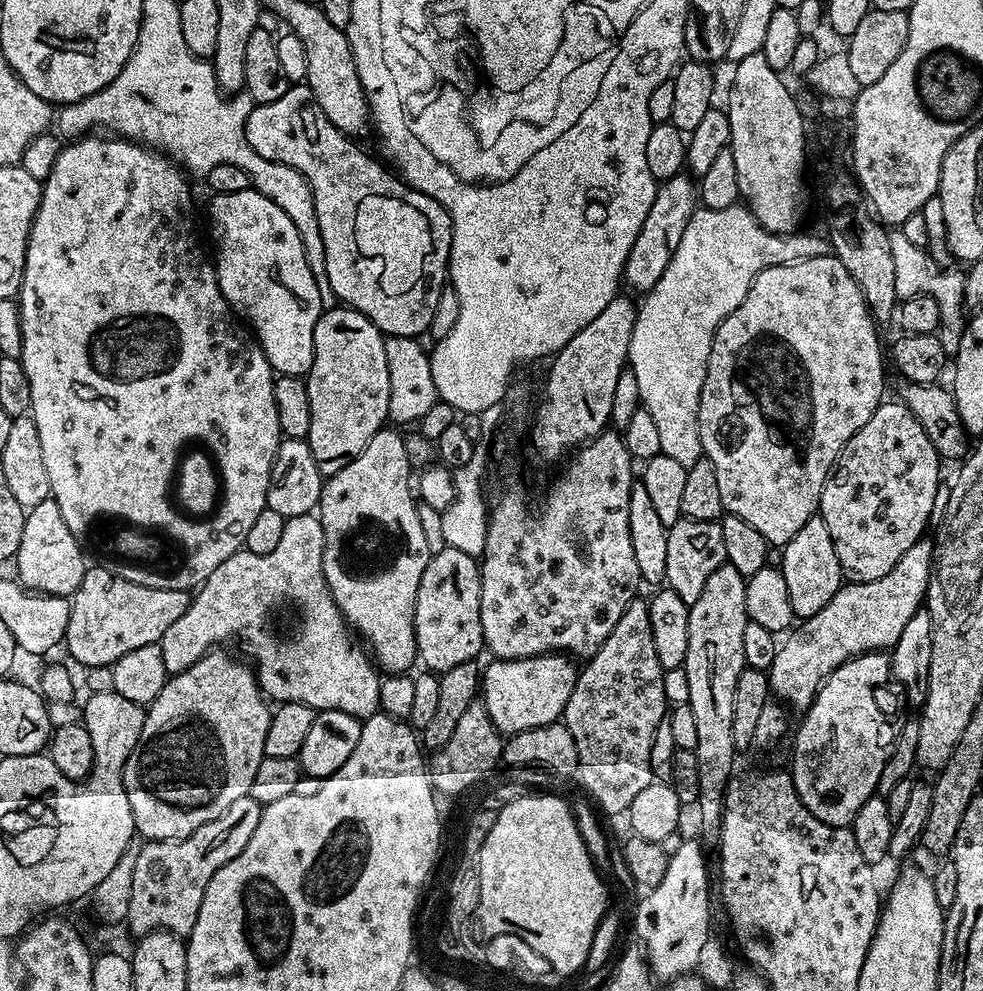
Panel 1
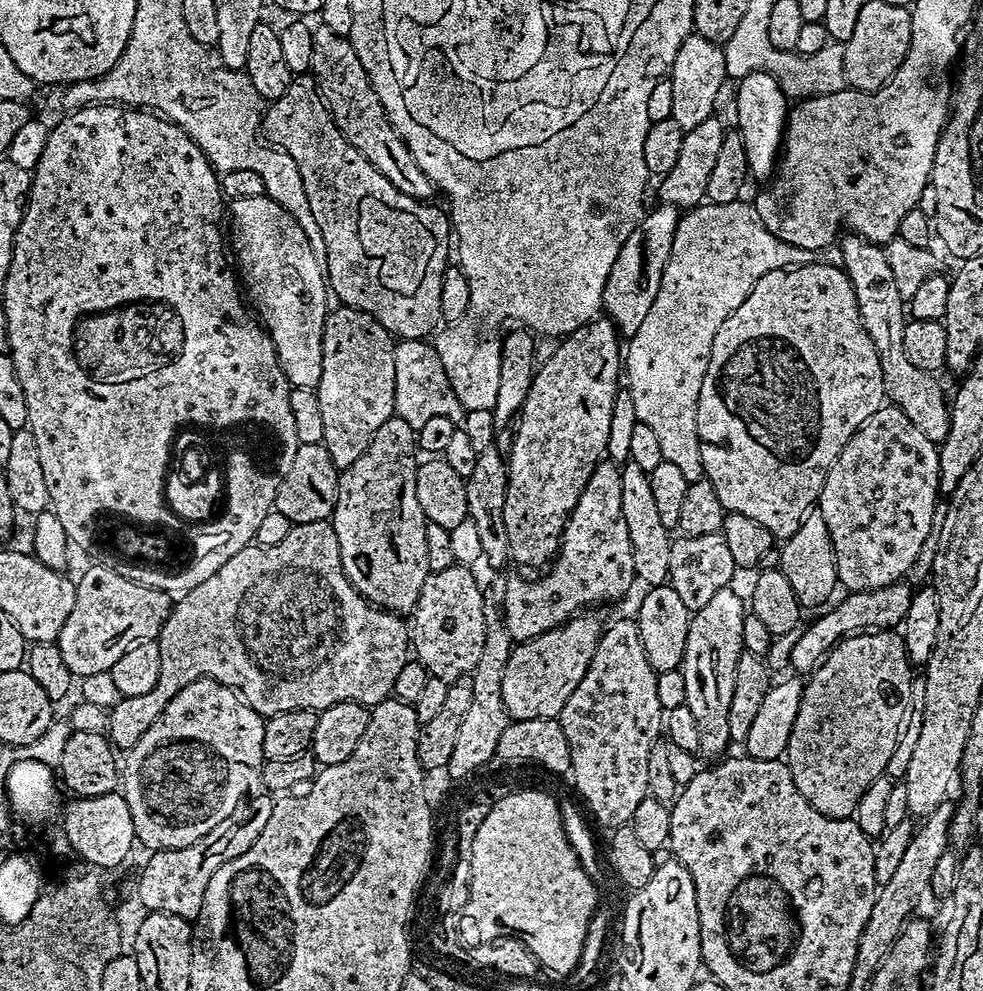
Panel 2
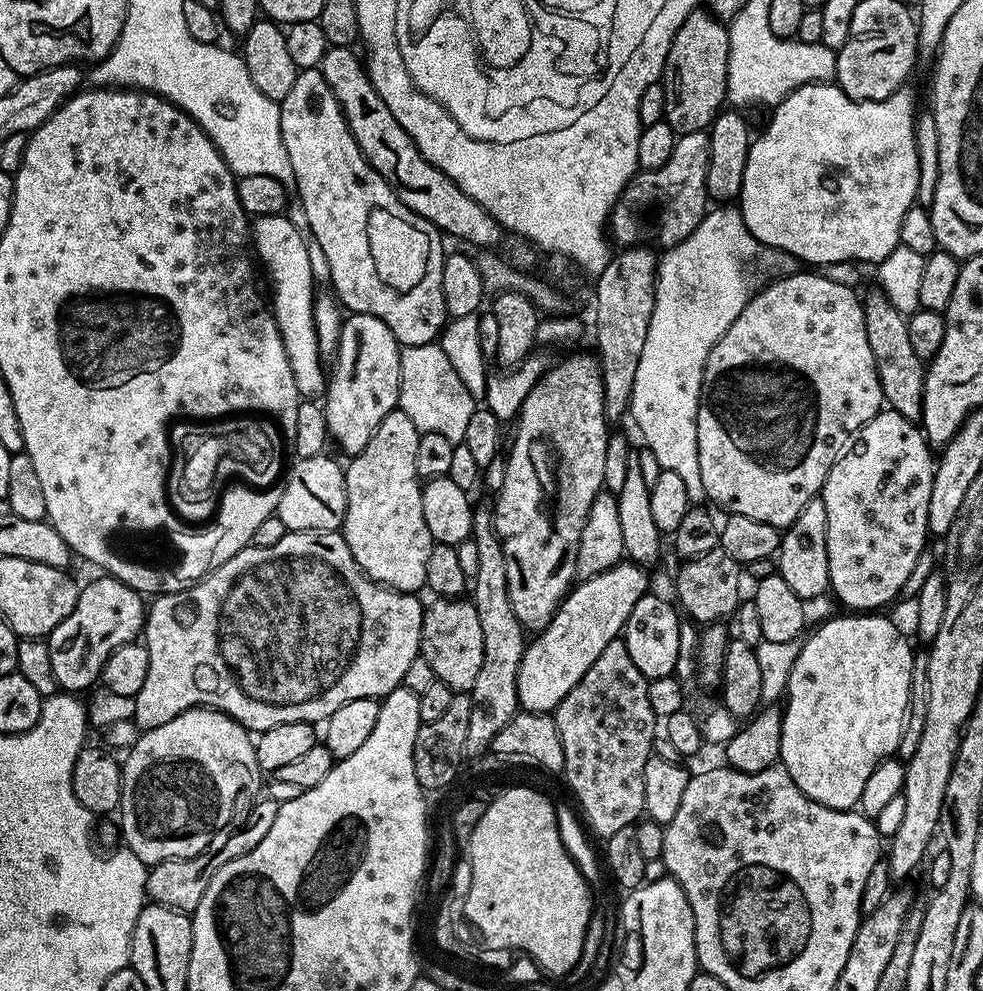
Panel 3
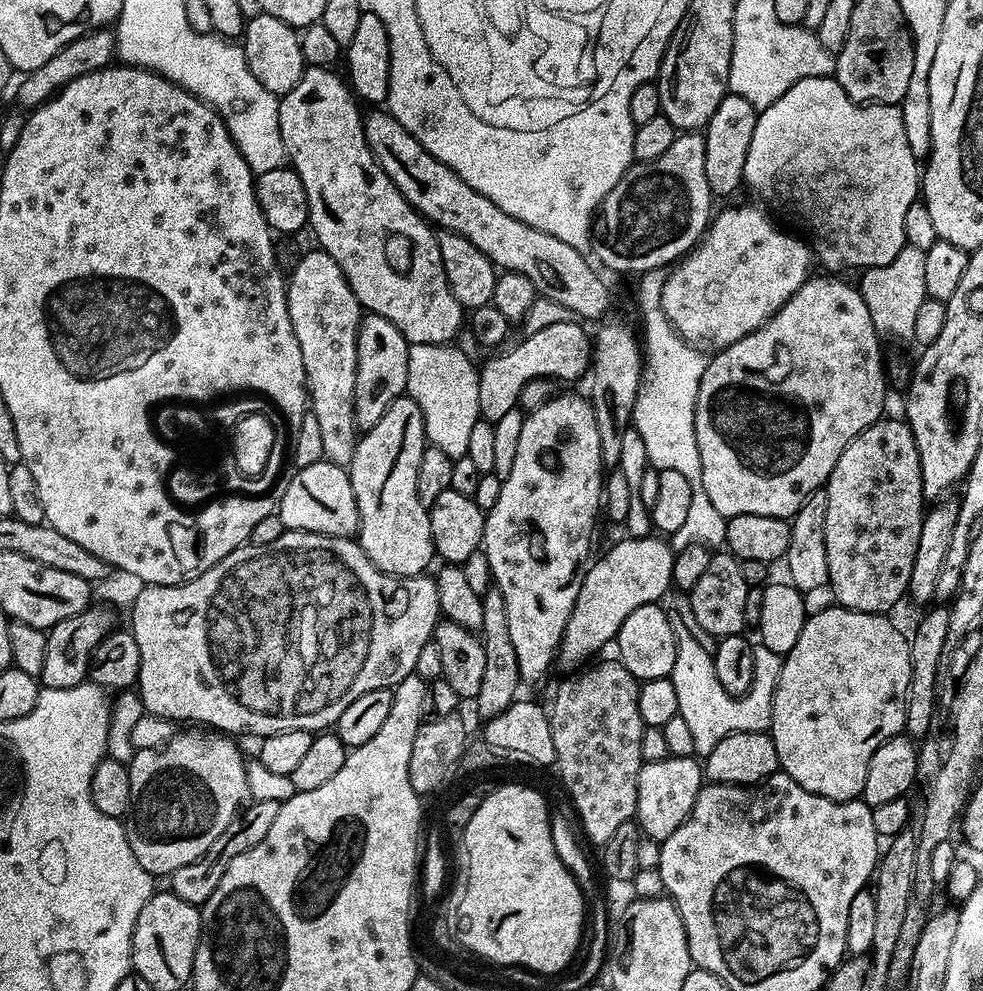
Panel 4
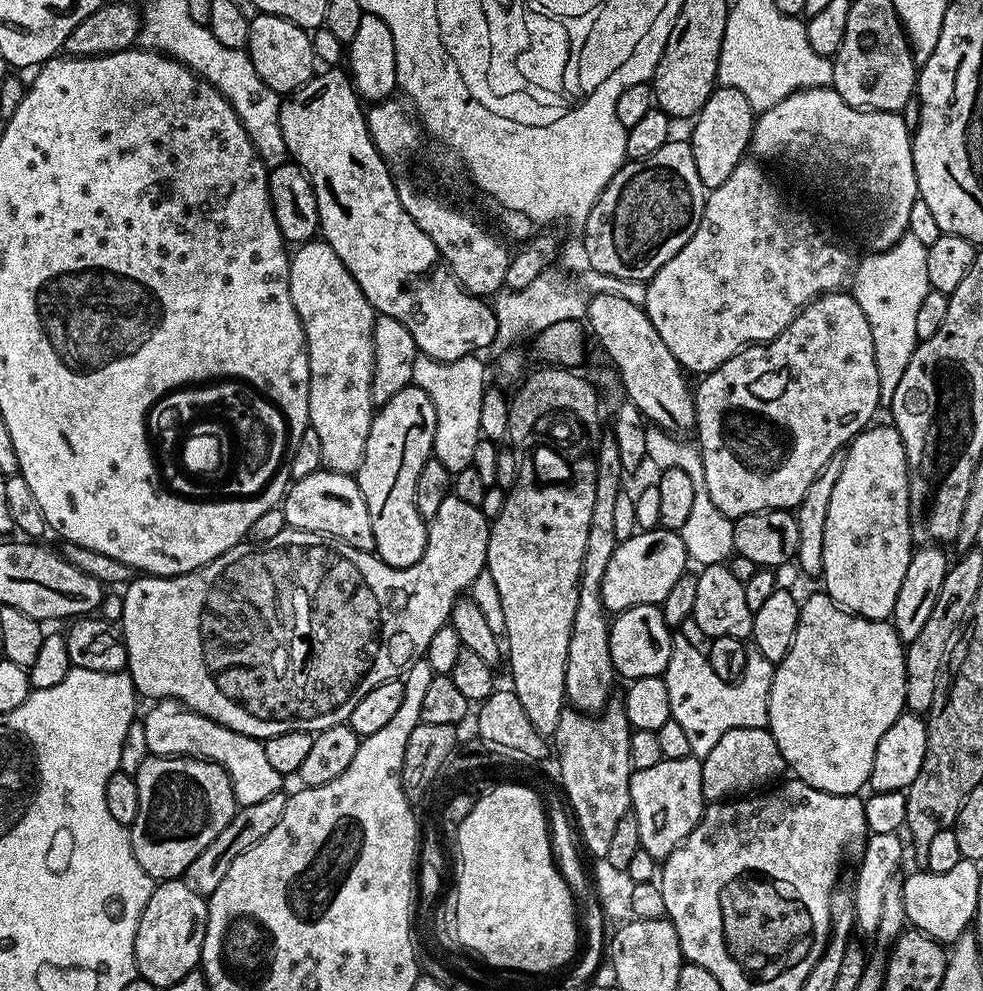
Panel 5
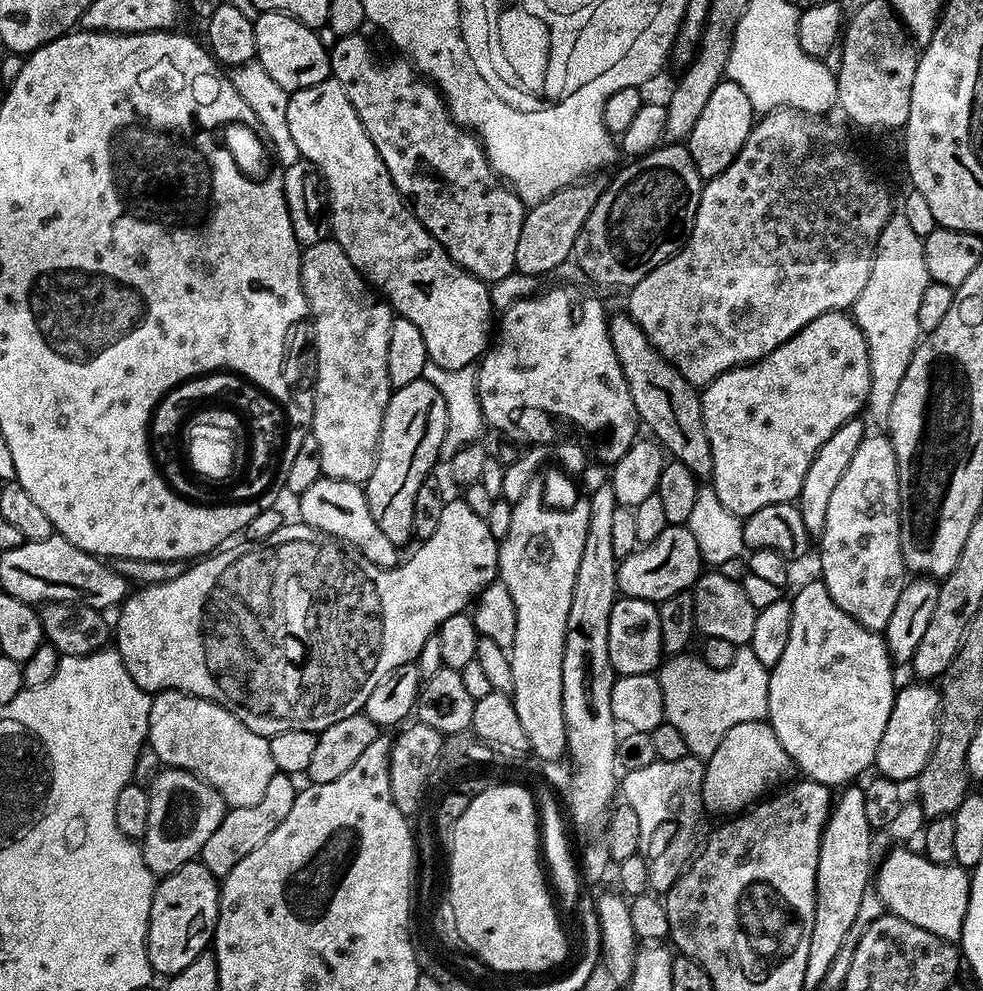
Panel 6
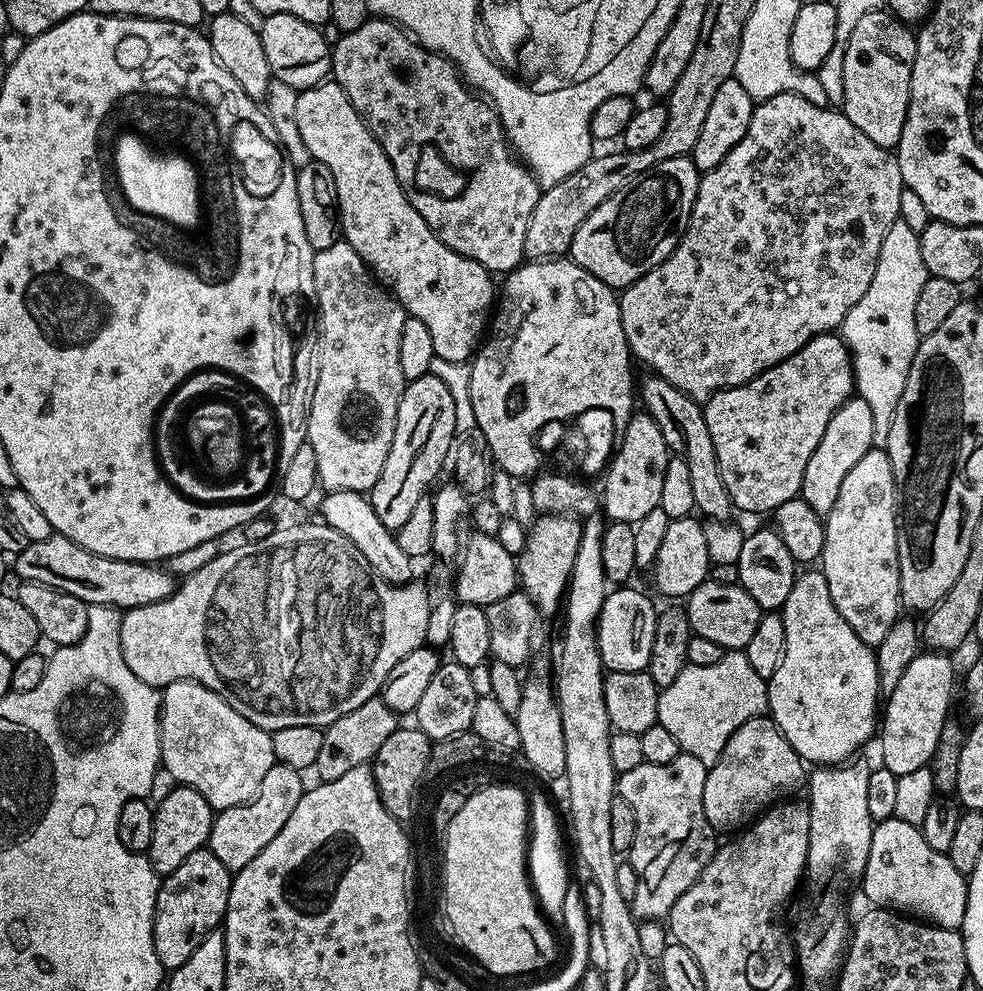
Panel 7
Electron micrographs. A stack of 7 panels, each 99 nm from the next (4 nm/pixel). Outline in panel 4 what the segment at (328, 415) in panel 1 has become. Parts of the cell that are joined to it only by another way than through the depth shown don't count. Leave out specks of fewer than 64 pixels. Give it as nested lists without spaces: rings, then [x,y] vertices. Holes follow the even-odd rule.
[[[365,315],[358,330],[358,370],[354,386],[354,414],[361,433],[378,426],[378,418],[398,397],[405,395],[408,386],[408,340],[390,322],[381,316]]]

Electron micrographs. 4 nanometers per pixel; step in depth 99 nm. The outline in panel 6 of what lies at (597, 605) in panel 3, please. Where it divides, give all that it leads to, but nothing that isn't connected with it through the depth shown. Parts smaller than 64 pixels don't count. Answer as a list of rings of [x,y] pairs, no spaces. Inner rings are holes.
[[[673,524],[662,530],[649,544],[641,544],[616,569],[616,587],[624,596],[659,602],[679,592],[687,592],[702,575],[698,542],[687,526]]]

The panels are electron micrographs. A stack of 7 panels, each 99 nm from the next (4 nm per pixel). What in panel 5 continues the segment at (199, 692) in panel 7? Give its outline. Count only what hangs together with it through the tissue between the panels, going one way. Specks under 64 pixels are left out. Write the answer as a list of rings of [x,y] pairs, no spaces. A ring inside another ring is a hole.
[[[157,700],[148,713],[143,713],[144,744],[153,756],[190,756],[198,760],[211,760],[222,766],[232,783],[237,805],[262,802],[270,794],[281,791],[282,778],[266,758],[263,743],[255,736],[238,734],[202,714],[190,711],[177,700]]]

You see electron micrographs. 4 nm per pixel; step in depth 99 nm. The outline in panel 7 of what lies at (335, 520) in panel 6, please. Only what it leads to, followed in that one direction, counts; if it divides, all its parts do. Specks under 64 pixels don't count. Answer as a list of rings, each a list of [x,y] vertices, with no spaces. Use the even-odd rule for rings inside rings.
[[[330,492],[323,497],[325,500],[320,504],[319,519],[323,523],[330,525],[338,534],[350,538],[354,546],[366,558],[372,571],[385,580],[387,584],[406,584],[413,579],[412,564],[413,561],[398,546],[393,529],[382,526],[378,514],[374,514],[371,499],[367,495],[358,492]]]

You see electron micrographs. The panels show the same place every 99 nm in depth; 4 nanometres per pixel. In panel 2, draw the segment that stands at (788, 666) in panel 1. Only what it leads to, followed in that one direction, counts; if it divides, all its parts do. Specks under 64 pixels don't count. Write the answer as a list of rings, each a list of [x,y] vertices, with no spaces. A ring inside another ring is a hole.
[[[901,582],[878,590],[870,590],[869,592],[848,592],[845,595],[845,600],[838,601],[839,599],[837,599],[831,607],[817,615],[821,616],[808,629],[805,627],[801,631],[798,642],[794,642],[794,650],[790,661],[791,667],[793,669],[796,667],[798,671],[804,672],[803,674],[811,674],[815,672],[816,665],[845,636],[854,636],[873,630],[895,629],[903,621],[906,610],[910,610],[913,591],[913,585],[910,586],[908,582]]]

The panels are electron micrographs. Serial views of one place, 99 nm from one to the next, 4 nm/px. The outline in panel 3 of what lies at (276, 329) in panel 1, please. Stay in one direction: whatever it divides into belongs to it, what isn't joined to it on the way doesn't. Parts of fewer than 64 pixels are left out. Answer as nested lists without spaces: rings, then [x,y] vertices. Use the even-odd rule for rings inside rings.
[[[284,214],[258,216],[250,224],[250,244],[263,271],[265,268],[272,279],[270,307],[278,322],[282,342],[286,346],[286,358],[290,358],[290,370],[294,373],[296,391],[304,398],[323,397],[328,387],[328,376],[314,330],[314,281],[310,270],[310,257],[306,254],[306,242],[300,228]]]

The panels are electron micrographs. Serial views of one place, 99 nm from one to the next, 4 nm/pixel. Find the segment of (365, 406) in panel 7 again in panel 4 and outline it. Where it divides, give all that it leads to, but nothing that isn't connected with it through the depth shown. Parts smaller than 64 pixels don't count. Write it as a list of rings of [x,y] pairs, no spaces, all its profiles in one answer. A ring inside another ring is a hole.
[[[322,250],[315,251],[316,252],[306,253],[305,256],[293,266],[292,277],[291,274],[287,277],[288,313],[290,314],[290,322],[294,326],[294,338],[298,338],[298,350],[302,350],[302,362],[304,363],[306,378],[308,379],[307,394],[310,401],[310,410],[318,418],[318,431],[322,433],[324,459],[332,464],[347,466],[352,463],[358,439],[356,415],[354,414],[354,386],[356,385],[356,371],[358,370],[358,330],[360,329],[360,322],[362,319],[362,309],[358,298],[354,298],[354,290],[350,290],[350,282],[346,282],[346,274],[342,274],[338,262],[334,262],[334,258],[330,258],[330,254],[326,254]]]

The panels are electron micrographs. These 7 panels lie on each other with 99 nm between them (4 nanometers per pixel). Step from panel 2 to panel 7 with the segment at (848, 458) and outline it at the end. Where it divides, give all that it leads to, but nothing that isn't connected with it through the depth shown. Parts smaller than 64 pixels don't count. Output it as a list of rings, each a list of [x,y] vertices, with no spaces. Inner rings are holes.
[[[873,446],[842,481],[838,502],[824,520],[824,549],[819,558],[838,614],[850,622],[862,642],[873,646],[890,634],[902,612],[897,523],[898,493],[892,463],[885,449]]]

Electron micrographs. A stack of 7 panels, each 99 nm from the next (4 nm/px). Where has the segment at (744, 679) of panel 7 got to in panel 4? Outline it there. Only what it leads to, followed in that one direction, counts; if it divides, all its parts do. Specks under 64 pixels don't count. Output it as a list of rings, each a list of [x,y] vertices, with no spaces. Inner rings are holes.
[[[668,612],[668,621],[674,630],[676,639],[676,657],[671,680],[674,682],[674,694],[678,698],[678,716],[688,723],[694,737],[696,756],[706,758],[722,738],[739,732],[768,732],[772,727],[774,694],[778,690],[778,678],[784,665],[777,652],[761,647],[753,651],[754,682],[744,696],[731,696],[722,690],[718,674],[714,674],[712,652],[704,649],[701,637],[690,627],[689,621],[680,612]]]

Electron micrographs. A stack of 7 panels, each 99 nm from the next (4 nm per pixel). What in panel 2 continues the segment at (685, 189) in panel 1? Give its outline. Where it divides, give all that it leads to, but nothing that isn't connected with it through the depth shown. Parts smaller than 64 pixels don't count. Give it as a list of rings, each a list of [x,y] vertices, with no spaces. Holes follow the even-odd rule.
[[[657,203],[655,207],[645,211],[630,238],[622,242],[622,250],[618,250],[618,259],[614,261],[614,266],[610,266],[610,278],[606,278],[606,286],[602,290],[603,315],[611,320],[624,338],[632,337],[641,328],[650,306],[654,306],[654,298],[658,298],[658,286],[662,286],[662,274],[666,270],[682,215],[681,209],[672,204]]]

